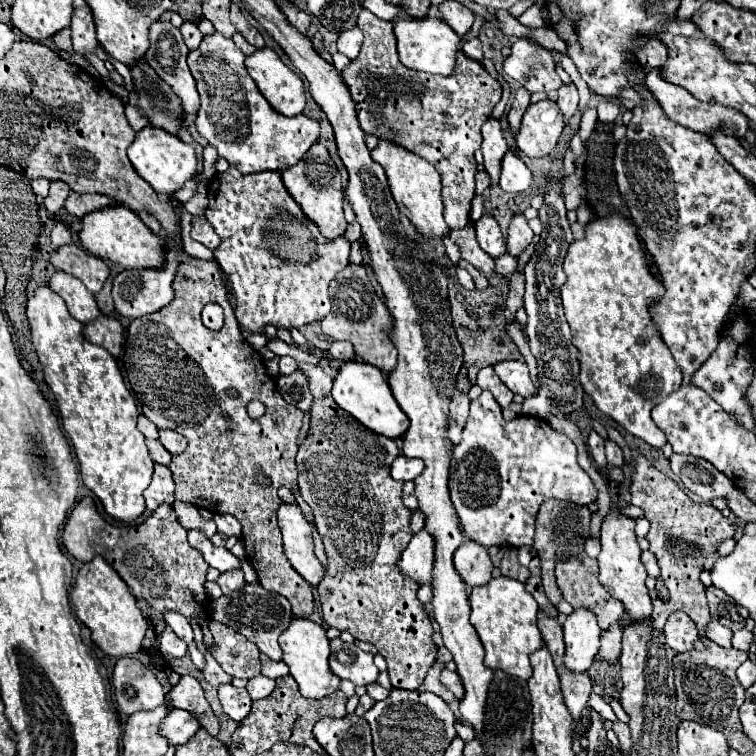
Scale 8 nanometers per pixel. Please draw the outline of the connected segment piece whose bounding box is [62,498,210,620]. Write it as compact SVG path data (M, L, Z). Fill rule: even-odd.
M82 498L74 508L72 514L64 526L62 532L62 544L80 562L90 562L94 556L102 556L126 582L128 590L136 596L146 600L154 610L164 614L166 610L176 610L184 614L186 618L194 616L198 618L208 618L208 608L210 608L210 598L204 594L204 582L206 582L206 562L198 550L194 550L188 540L186 540L186 530L178 524L174 508L168 504L162 504L152 516L144 520L144 524L138 526L112 526L108 524L94 506L92 498Z

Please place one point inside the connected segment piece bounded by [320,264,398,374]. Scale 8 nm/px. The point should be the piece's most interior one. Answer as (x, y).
(358, 315)

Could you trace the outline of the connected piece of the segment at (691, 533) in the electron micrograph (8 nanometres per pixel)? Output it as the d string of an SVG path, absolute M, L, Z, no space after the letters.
M638 456L634 458L632 464L632 486L630 486L630 494L632 494L632 504L642 508L644 516L650 522L650 532L646 534L646 540L650 542L650 552L656 556L658 566L660 566L660 578L664 580L668 592L670 592L670 600L662 602L656 600L654 602L654 630L662 630L666 624L666 618L676 612L682 610L686 612L700 630L700 638L704 636L704 628L710 622L710 612L708 612L708 604L706 604L706 596L704 596L704 586L698 580L700 572L702 572L702 564L706 560L706 556L710 556L718 542L734 538L736 534L736 526L728 522L726 516L720 514L720 510L712 508L706 502L694 502L690 500L680 486L666 478L662 472L658 472L648 458Z

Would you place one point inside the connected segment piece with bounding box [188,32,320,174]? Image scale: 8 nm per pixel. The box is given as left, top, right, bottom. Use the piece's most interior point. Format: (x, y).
(234, 118)

